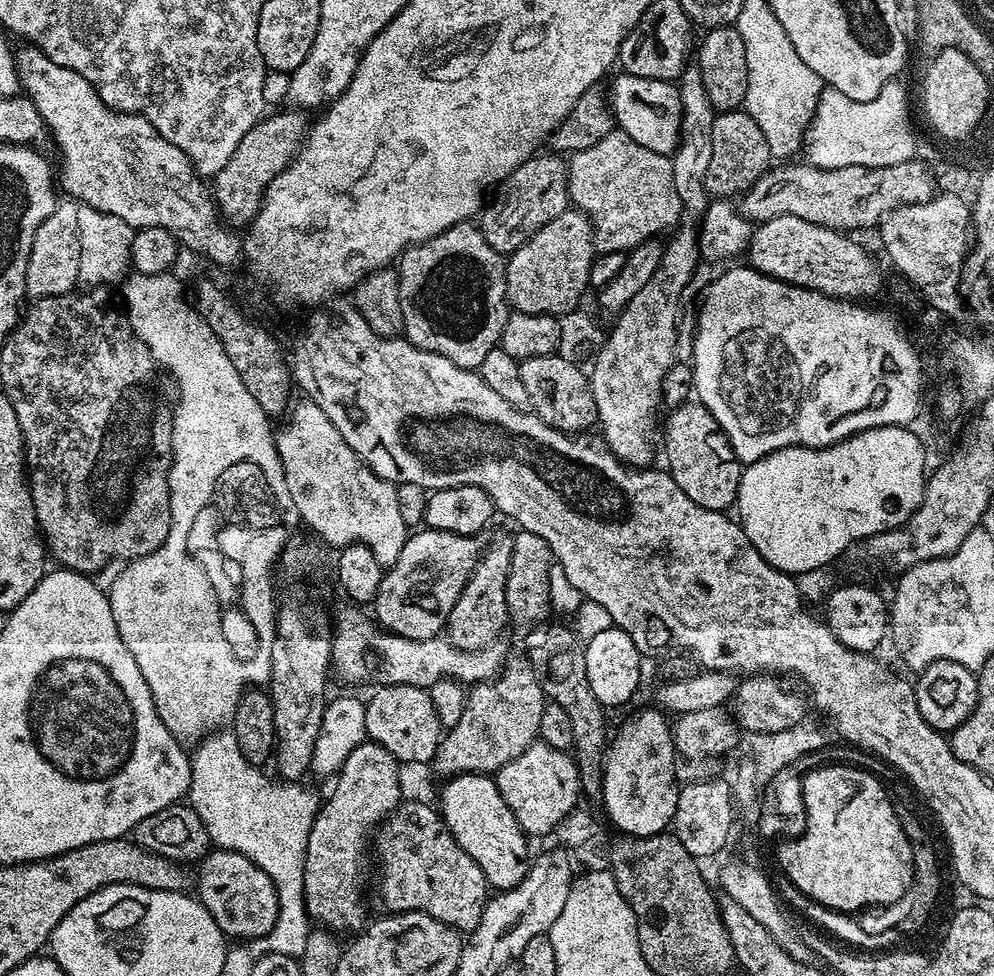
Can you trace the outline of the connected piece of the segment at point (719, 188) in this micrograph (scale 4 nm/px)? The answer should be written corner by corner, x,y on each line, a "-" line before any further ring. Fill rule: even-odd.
745,110
719,113
710,138
710,166
706,169
704,188
709,197
733,196
739,198
749,192
773,163
766,136
754,118

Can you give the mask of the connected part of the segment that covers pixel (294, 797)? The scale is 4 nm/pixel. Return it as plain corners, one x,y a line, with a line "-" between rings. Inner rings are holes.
220,730
207,737
195,749
192,761
192,781
188,783
187,803
196,811
198,818
208,831
208,839
216,848
225,848
228,852
241,852
250,862
257,864
272,879
276,887
276,897
280,903
280,917
275,929
266,937
267,947
284,956
299,957
304,949
304,940
310,931
308,909
304,907
304,874
308,856
308,835
313,835
318,820
318,799
300,782
277,782
267,780
257,765
242,758
238,742
231,730

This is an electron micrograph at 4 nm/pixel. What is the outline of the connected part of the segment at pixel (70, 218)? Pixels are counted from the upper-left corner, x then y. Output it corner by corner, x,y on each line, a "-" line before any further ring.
70,198
61,199
49,218
46,218
35,232
30,258
27,260
25,288
25,293
31,299
65,296
77,287
80,266
78,207
79,205

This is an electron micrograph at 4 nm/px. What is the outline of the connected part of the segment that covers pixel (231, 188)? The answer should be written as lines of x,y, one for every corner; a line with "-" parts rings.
300,110
287,111
280,112
277,116
268,114
257,120
255,126
244,135
242,142
238,142
234,154
230,154
230,162
226,162
226,166
222,166
222,170
211,181
211,199
223,215
224,212
228,216
259,212
270,182
296,155
306,135
305,113

